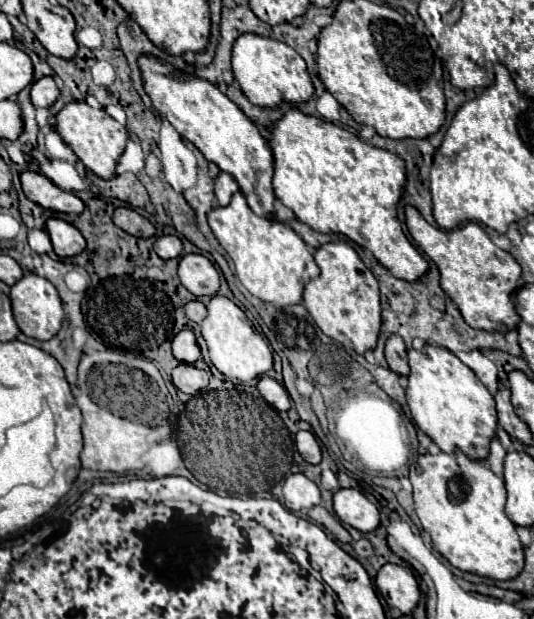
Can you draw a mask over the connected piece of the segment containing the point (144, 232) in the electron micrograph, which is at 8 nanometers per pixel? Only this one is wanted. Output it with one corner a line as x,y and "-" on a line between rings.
117,208
113,214
113,222
115,226
119,226
135,238
151,238
155,234
155,226
147,218
129,208

